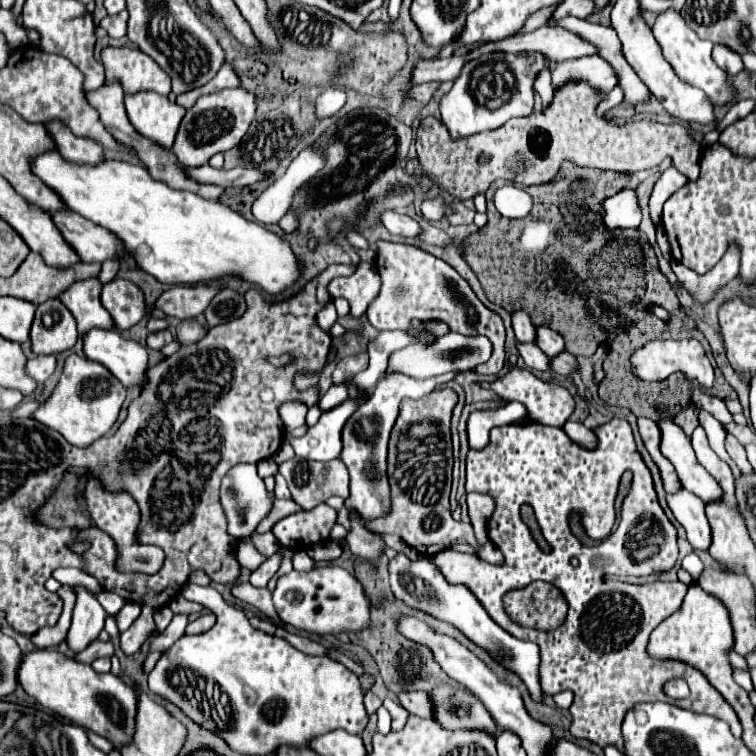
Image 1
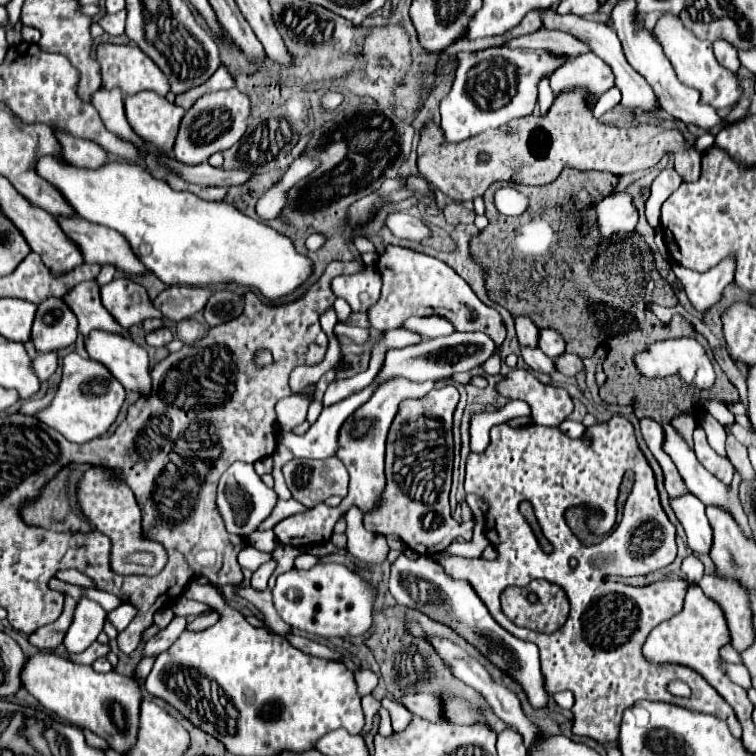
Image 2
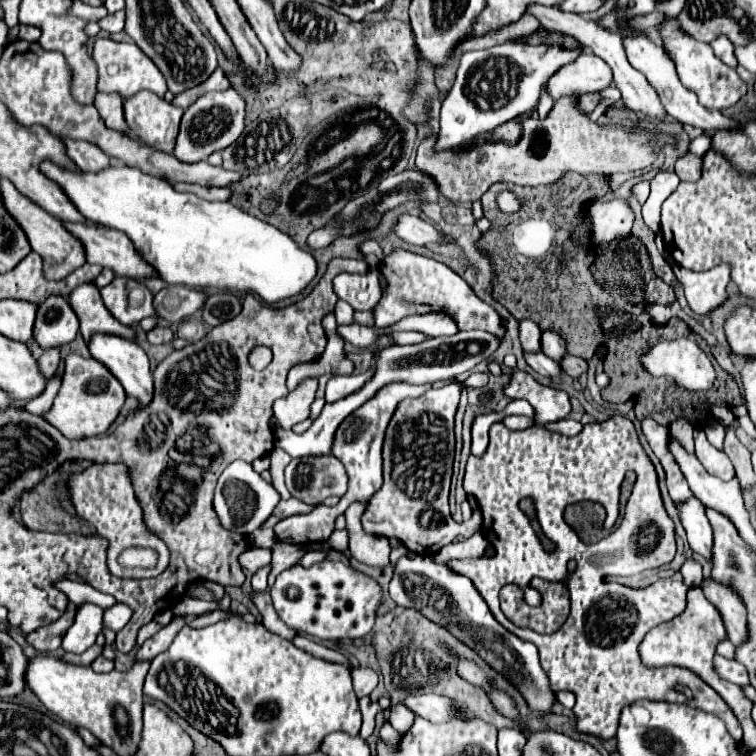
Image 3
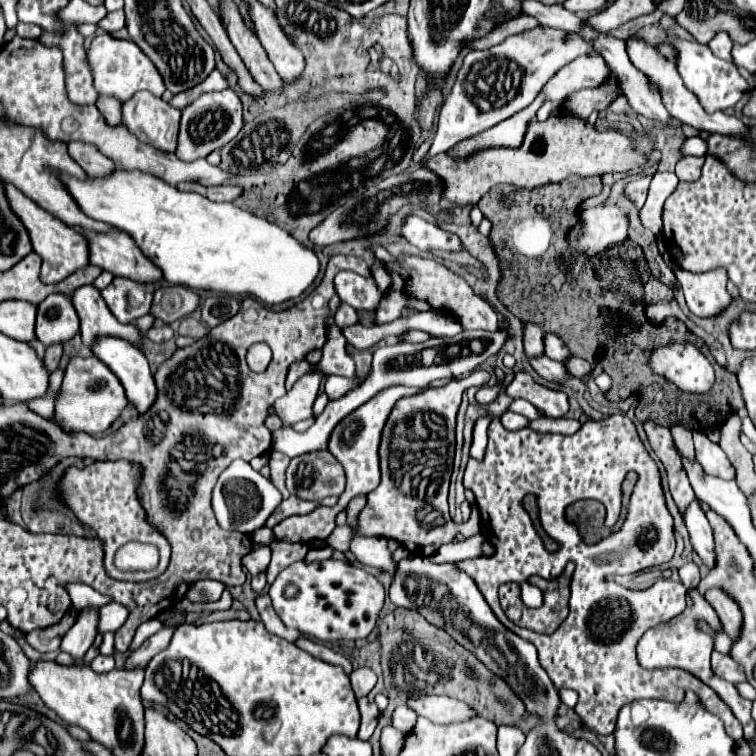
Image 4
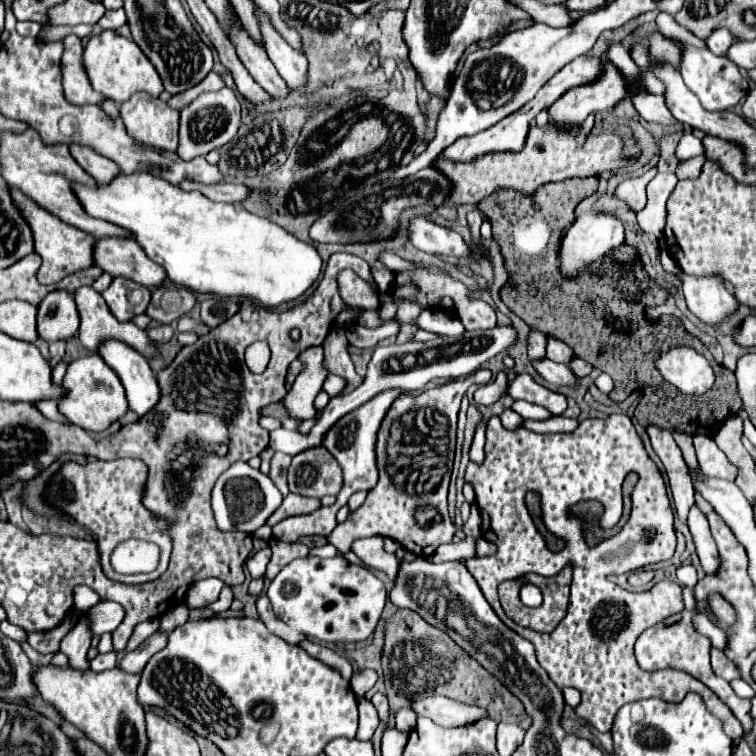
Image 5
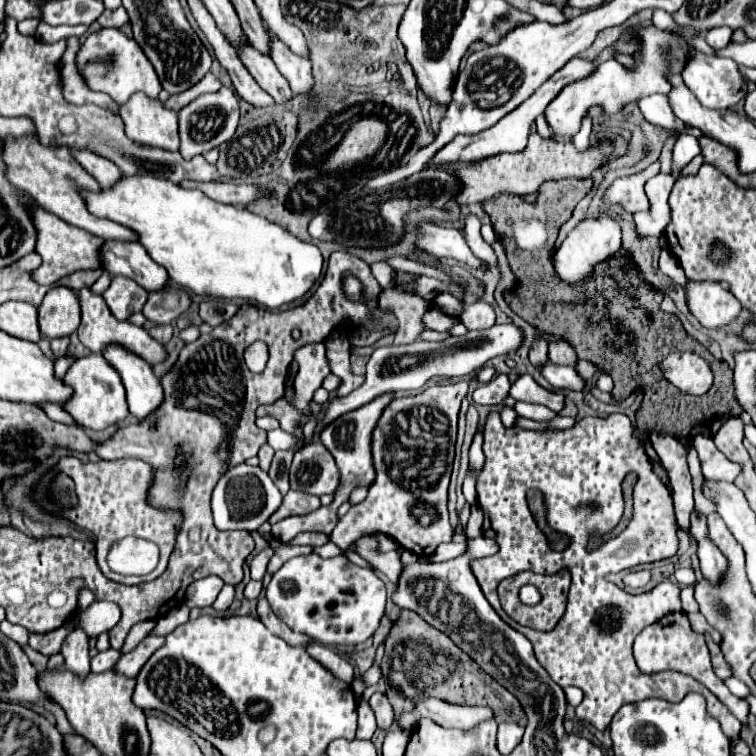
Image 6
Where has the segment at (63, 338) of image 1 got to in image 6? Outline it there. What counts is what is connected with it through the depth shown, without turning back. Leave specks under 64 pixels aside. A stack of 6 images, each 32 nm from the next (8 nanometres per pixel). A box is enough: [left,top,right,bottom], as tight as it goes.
[38,286,80,340]

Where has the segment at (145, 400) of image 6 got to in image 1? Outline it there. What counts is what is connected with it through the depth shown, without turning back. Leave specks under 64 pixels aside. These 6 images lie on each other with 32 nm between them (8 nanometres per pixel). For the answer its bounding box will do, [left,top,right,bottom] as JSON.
[82,328,148,386]

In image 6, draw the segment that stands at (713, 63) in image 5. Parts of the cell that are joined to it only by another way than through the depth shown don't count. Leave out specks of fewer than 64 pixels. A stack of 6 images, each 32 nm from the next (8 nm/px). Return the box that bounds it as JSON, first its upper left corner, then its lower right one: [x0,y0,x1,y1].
[682,50,748,110]

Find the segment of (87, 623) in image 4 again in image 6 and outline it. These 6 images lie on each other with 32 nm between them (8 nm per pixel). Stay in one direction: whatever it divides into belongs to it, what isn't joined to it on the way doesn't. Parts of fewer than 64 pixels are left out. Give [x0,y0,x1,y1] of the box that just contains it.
[62,628,90,678]

